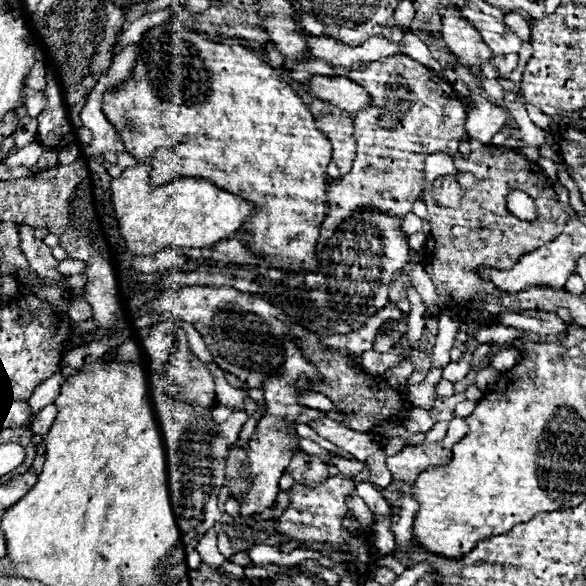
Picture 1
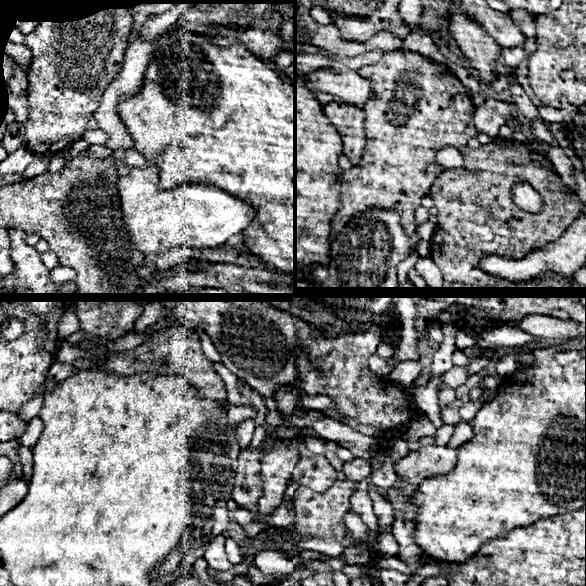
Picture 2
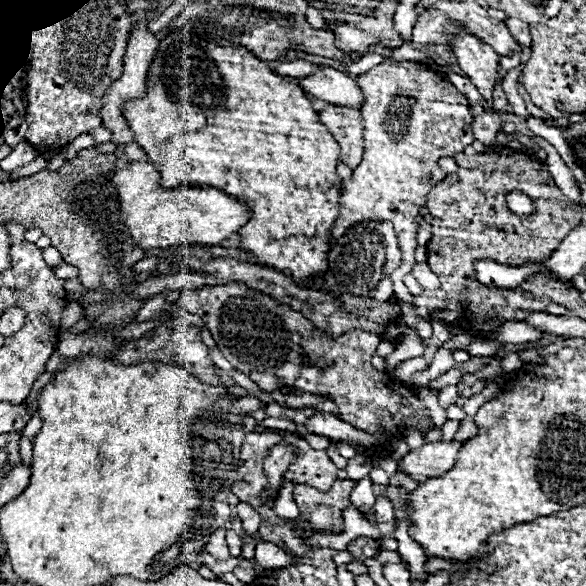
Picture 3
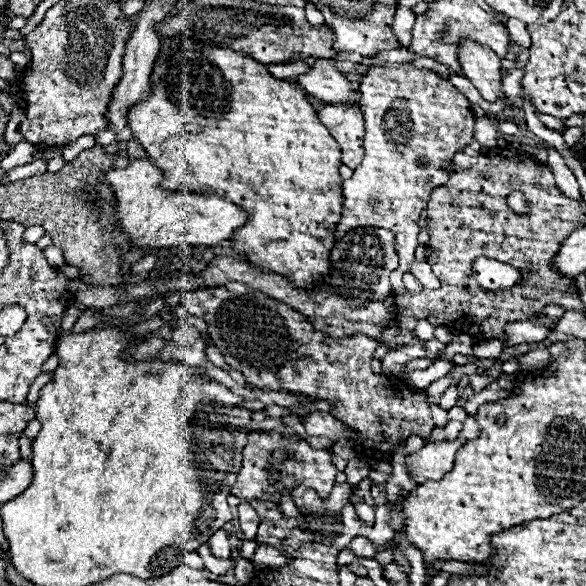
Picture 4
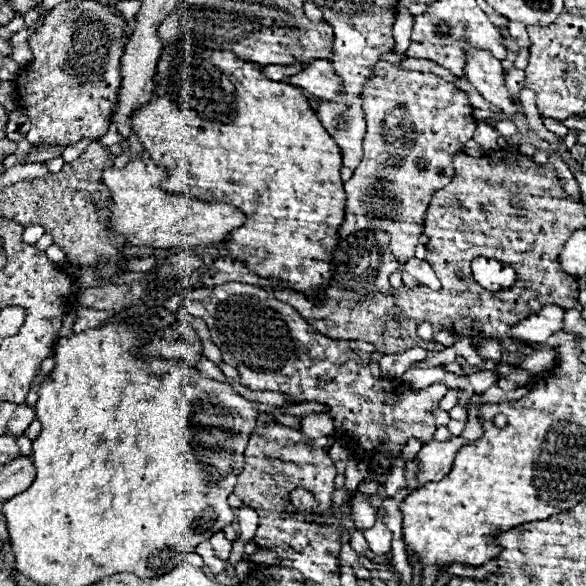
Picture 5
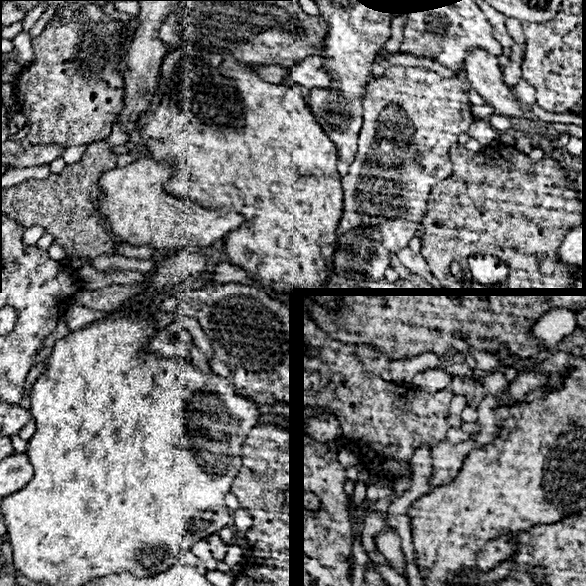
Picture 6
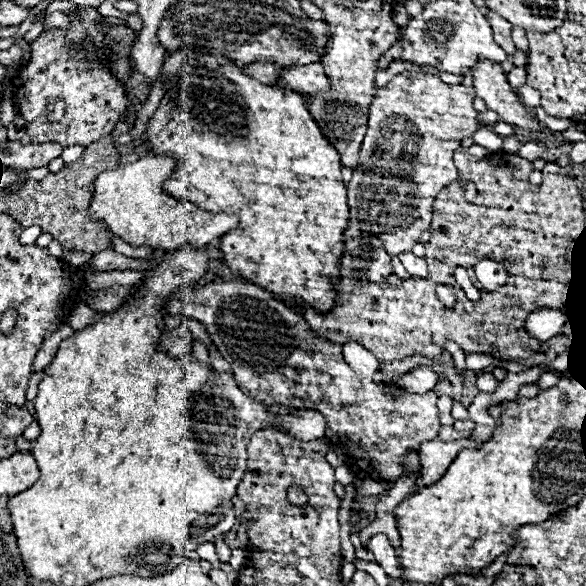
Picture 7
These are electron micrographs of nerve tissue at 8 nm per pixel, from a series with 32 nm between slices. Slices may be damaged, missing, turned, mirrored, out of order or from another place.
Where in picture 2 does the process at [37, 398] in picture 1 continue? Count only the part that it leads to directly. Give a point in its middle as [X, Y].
[32, 410]

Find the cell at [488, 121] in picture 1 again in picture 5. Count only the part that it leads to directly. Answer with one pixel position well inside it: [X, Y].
[486, 137]

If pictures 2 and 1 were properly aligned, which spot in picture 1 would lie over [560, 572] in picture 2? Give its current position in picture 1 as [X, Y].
[559, 569]

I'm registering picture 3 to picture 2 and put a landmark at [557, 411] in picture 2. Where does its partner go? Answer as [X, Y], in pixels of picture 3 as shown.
[559, 407]

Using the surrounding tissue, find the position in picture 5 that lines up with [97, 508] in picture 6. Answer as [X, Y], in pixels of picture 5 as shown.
[102, 508]

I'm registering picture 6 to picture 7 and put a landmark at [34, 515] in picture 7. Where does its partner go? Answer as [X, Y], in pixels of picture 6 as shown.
[29, 515]

